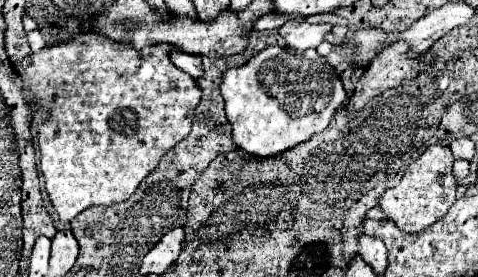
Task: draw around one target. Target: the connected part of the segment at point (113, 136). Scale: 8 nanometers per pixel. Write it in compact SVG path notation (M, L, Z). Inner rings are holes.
M88 31L30 53L16 65L16 71L28 81L30 107L48 111L46 121L38 127L40 171L60 221L72 221L80 211L94 205L108 207L126 201L140 181L158 167L162 155L190 133L194 109L202 93L188 73L172 65L168 53L168 43L136 51L130 45L116 45L116 41Z

